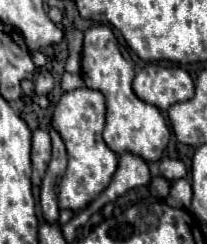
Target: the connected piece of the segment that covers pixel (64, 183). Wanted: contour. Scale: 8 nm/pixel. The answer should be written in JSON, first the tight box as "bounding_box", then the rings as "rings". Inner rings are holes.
{"bounding_box":[51,87,119,209],"rings":[[[89,87],[67,91],[55,105],[51,121],[53,127],[61,133],[69,155],[67,171],[63,173],[59,183],[59,209],[85,209],[101,191],[107,189],[119,163],[117,153],[107,147],[101,135],[105,125],[105,97],[101,91]]]}

